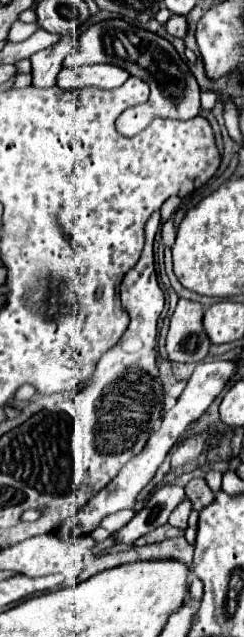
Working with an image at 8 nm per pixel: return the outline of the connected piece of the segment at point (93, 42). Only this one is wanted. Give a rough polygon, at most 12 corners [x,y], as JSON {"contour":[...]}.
{"contour":[[123,19],[91,25],[65,67],[111,63],[151,87],[117,119],[199,115],[199,85],[175,47]]}

